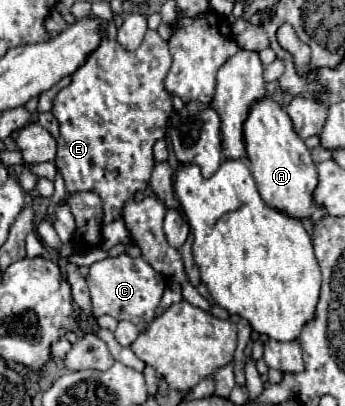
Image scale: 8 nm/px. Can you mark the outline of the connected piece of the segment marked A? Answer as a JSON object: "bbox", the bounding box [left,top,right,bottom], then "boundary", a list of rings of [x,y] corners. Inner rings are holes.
{"bbox":[244,97,322,219],"boundary":[[[264,97],[252,107],[244,123],[244,139],[248,151],[248,165],[256,179],[260,197],[266,205],[294,219],[310,219],[318,211],[322,211],[322,205],[314,201],[318,171],[312,161],[310,149],[296,135],[290,117],[280,109],[276,101]]]}

